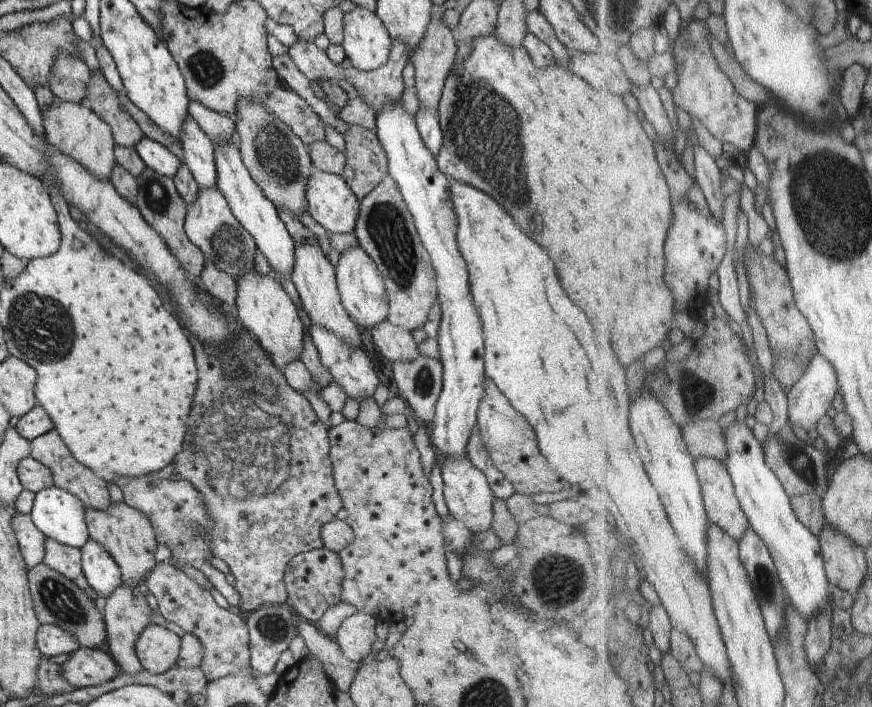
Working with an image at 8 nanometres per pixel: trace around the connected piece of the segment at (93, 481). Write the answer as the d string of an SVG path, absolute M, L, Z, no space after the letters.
M54 428L33 438L30 441L30 449L30 457L44 464L52 472L53 482L56 487L74 494L86 509L108 510L110 508L111 496L107 487L107 481L76 460L76 457L60 438L58 430Z

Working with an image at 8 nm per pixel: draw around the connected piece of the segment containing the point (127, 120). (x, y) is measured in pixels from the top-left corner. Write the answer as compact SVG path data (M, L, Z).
M91 72L83 101L108 123L115 144L134 147L145 136L125 108L126 96L114 90L102 72Z

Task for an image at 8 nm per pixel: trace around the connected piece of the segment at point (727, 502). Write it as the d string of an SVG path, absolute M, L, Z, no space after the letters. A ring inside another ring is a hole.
M702 456L697 459L696 468L703 480L711 520L741 541L752 527L752 522L737 494L727 462L712 456Z

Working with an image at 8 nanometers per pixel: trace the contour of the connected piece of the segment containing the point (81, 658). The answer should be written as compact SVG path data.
M80 647L62 665L64 678L76 689L106 684L119 673L109 652L99 648Z

